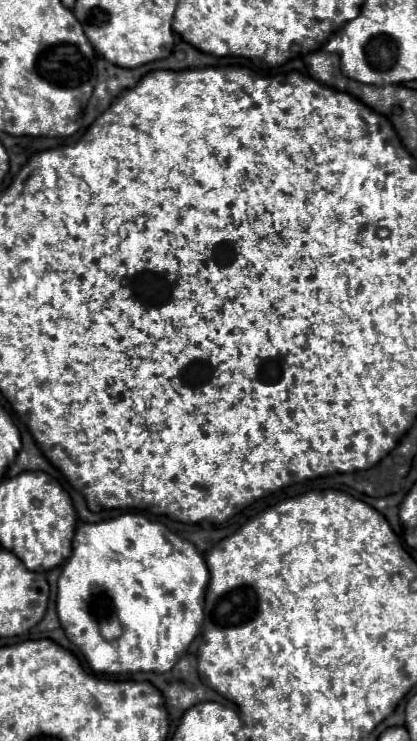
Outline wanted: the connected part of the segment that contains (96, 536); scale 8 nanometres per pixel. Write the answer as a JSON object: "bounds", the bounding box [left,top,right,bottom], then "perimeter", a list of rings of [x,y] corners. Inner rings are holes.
{"bounds":[57,513,209,675],"perimeter":[[[123,513],[109,521],[77,527],[73,555],[65,561],[59,575],[57,615],[65,635],[81,649],[93,671],[109,675],[135,671],[165,673],[181,659],[201,629],[207,583],[209,569],[193,543],[171,533],[159,521],[149,521],[139,513]],[[109,617],[117,617],[123,627],[121,637],[113,641],[107,641],[99,631],[99,625]]]}

